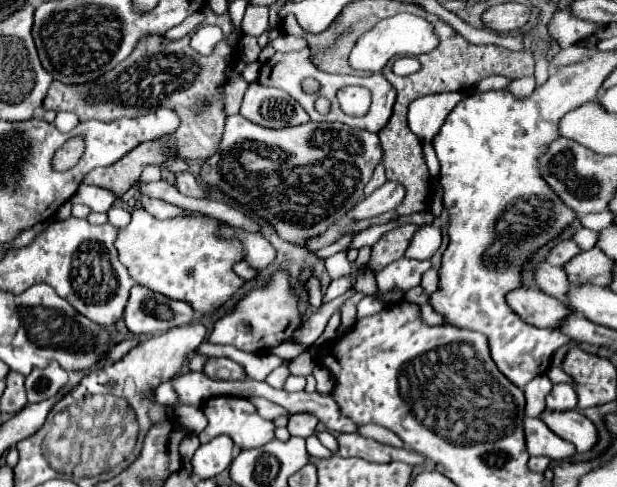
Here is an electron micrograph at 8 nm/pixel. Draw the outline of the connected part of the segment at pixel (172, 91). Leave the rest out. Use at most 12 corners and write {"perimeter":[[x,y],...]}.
{"perimeter":[[144,36],[102,78],[52,82],[44,110],[118,120],[174,110],[173,136],[84,176],[120,200],[146,166],[220,144],[226,40]]}

